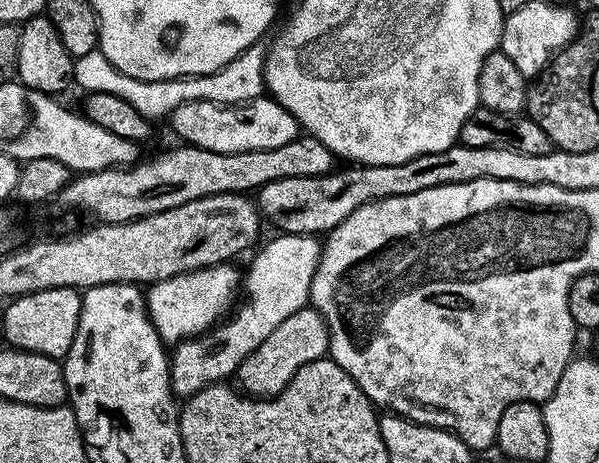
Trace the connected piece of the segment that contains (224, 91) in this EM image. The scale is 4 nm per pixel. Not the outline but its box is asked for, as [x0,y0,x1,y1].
[73,44,267,120]

